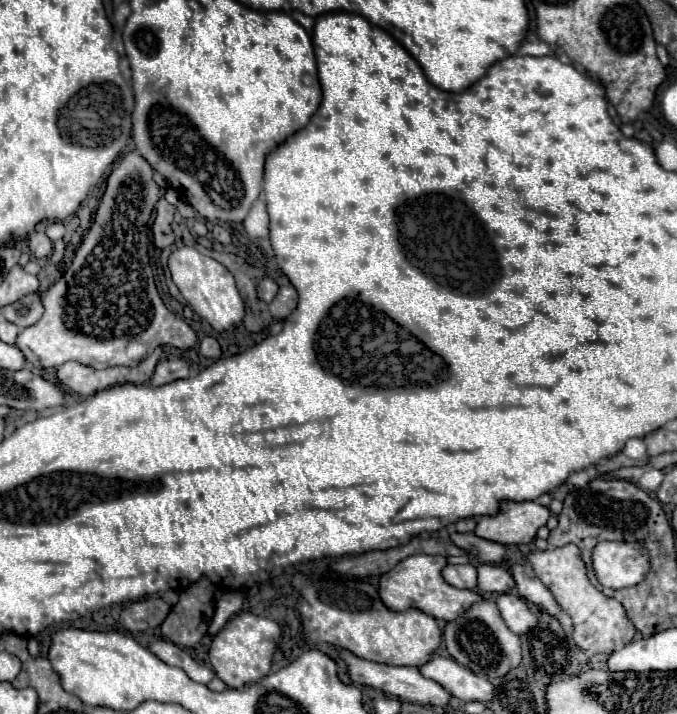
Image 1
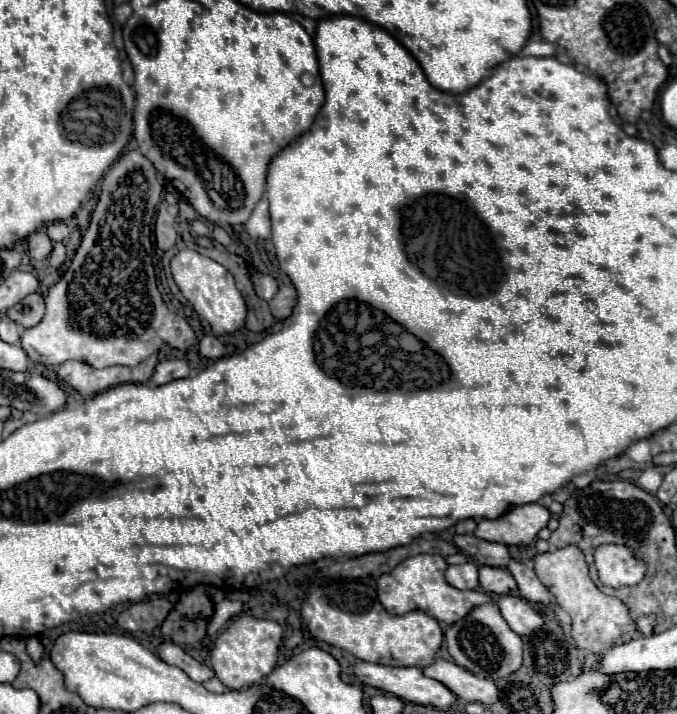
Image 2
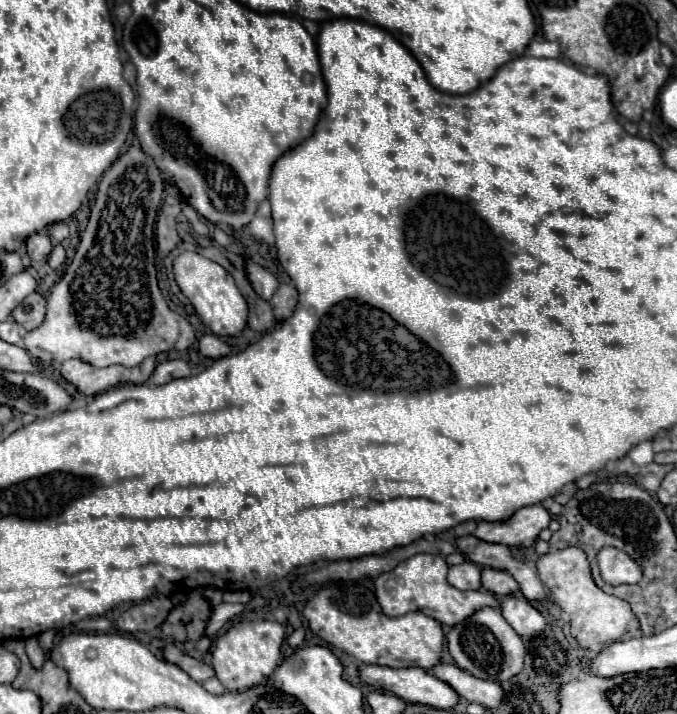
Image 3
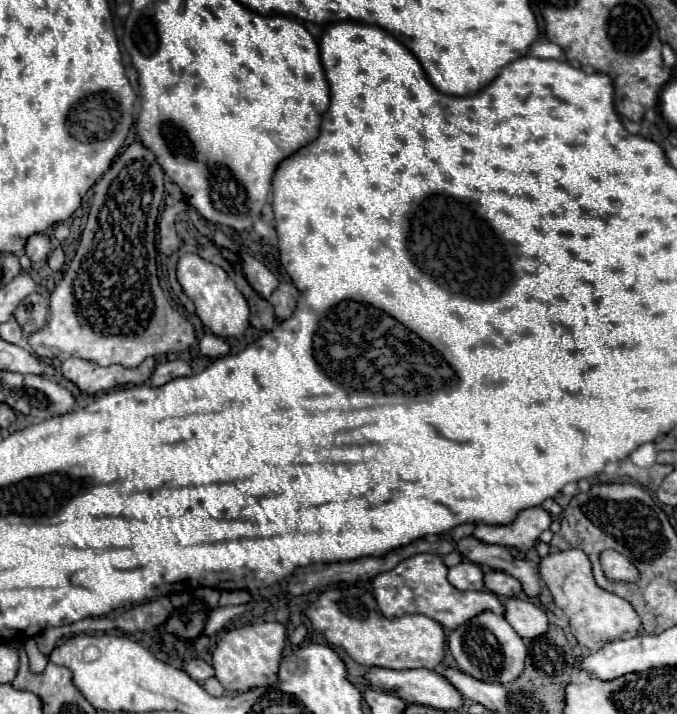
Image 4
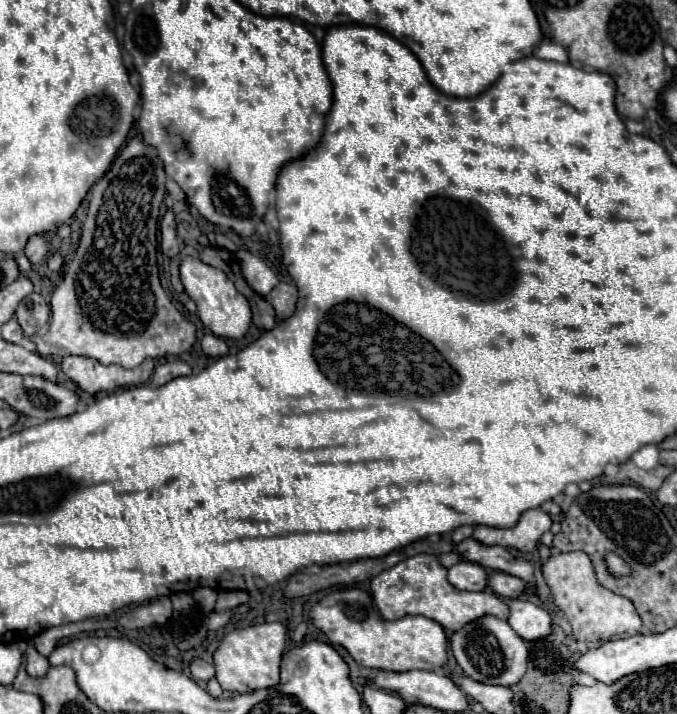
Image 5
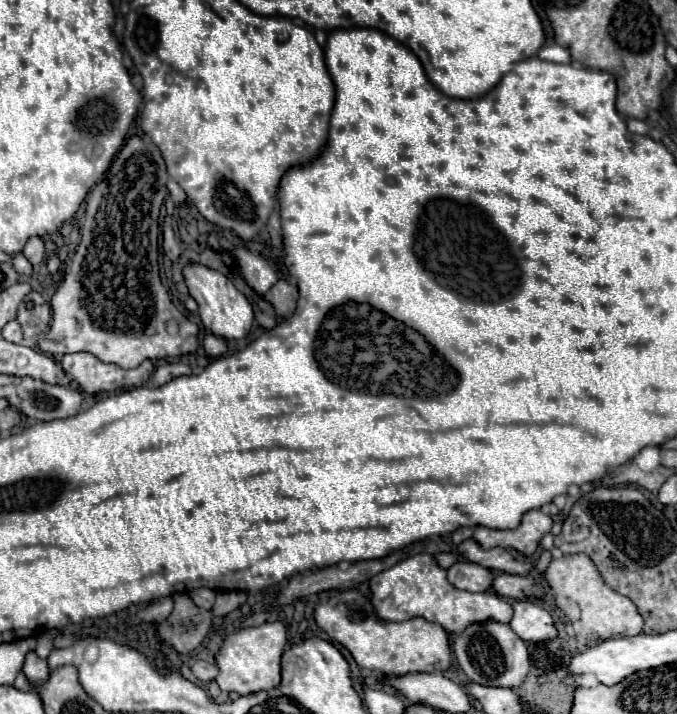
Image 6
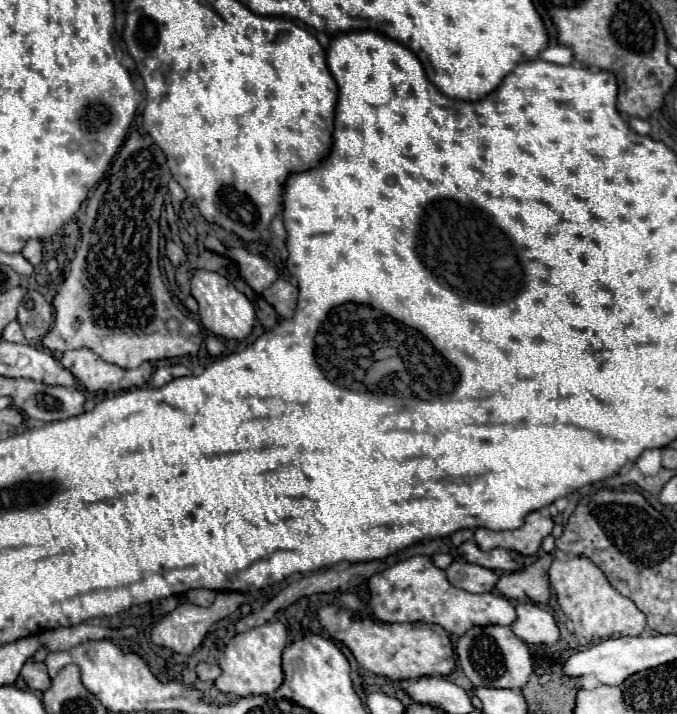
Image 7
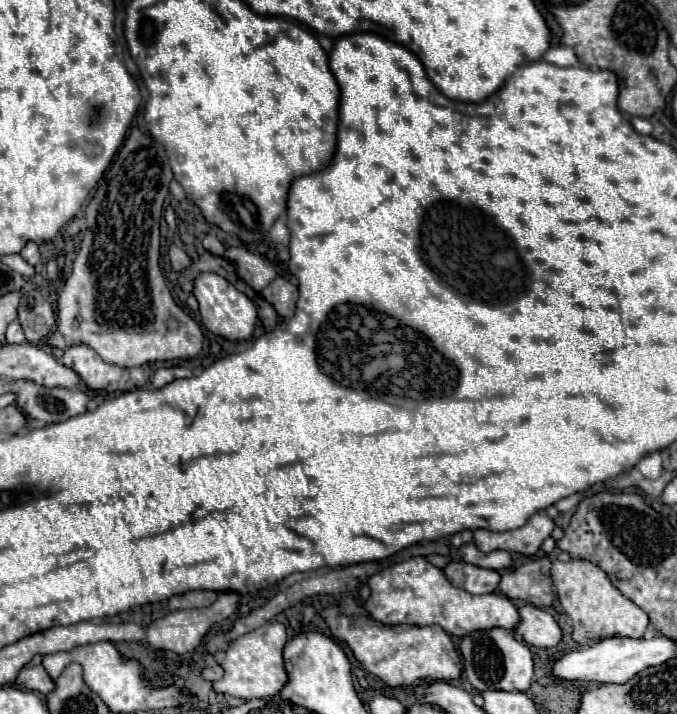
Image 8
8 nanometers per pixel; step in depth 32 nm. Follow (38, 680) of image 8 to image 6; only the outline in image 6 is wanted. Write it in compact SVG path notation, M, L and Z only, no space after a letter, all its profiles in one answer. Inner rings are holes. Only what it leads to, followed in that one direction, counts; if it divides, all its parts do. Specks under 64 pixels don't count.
M30 650L30 654L26 654L26 662L24 662L24 674L28 676L28 680L34 682L34 684L40 684L48 678L48 672L50 670L48 670L46 660L38 658L36 652Z

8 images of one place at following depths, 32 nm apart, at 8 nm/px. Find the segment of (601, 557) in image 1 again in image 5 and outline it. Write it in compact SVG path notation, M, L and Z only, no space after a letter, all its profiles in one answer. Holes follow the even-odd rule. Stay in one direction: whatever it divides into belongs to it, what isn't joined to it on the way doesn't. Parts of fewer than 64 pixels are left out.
M606 554L604 562L606 562L608 572L614 574L614 576L618 576L618 578L624 578L624 576L630 576L632 574L630 564L628 562L622 562L622 558L618 558L618 554Z

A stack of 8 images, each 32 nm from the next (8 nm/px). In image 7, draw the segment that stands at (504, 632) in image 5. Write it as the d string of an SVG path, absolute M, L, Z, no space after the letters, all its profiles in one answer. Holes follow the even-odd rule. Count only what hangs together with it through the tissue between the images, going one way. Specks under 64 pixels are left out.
M490 624L484 628L474 626L466 630L466 634L456 640L456 656L460 668L474 686L520 690L532 674L532 658L528 648L520 638L516 638L516 634L508 626Z

